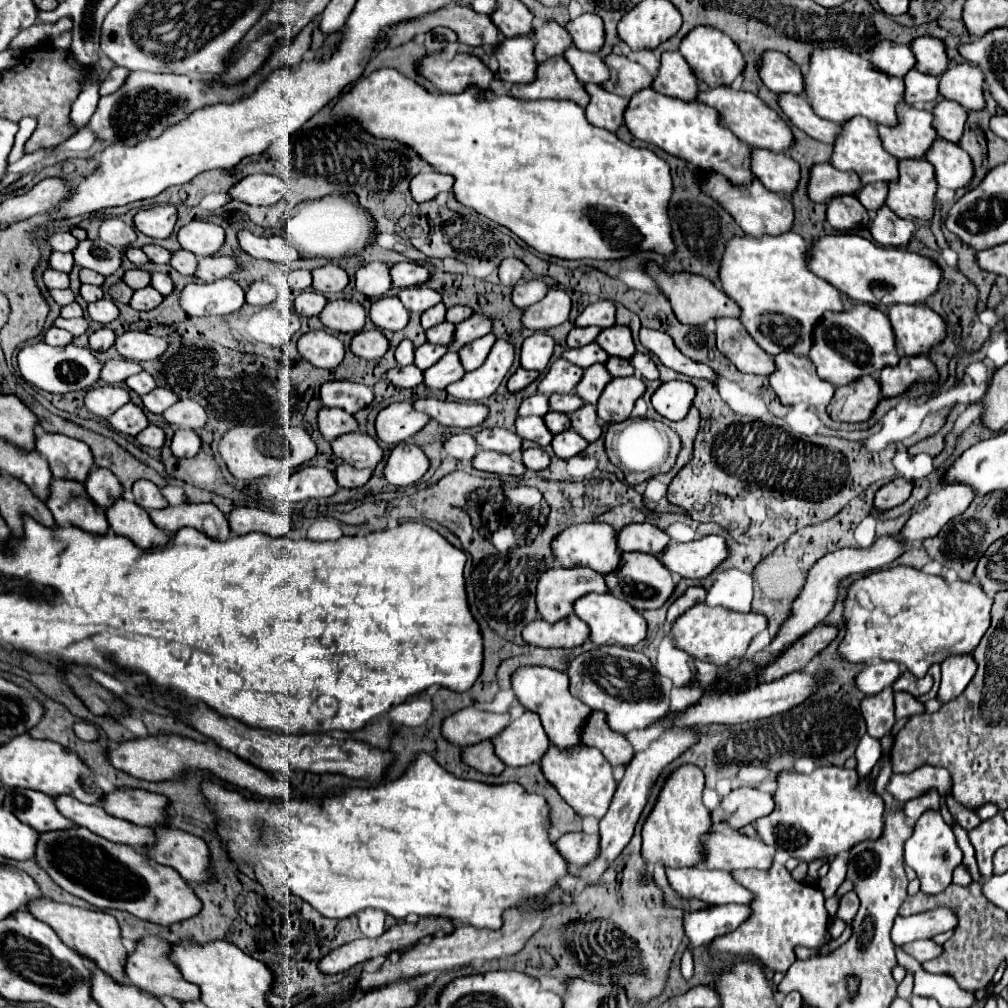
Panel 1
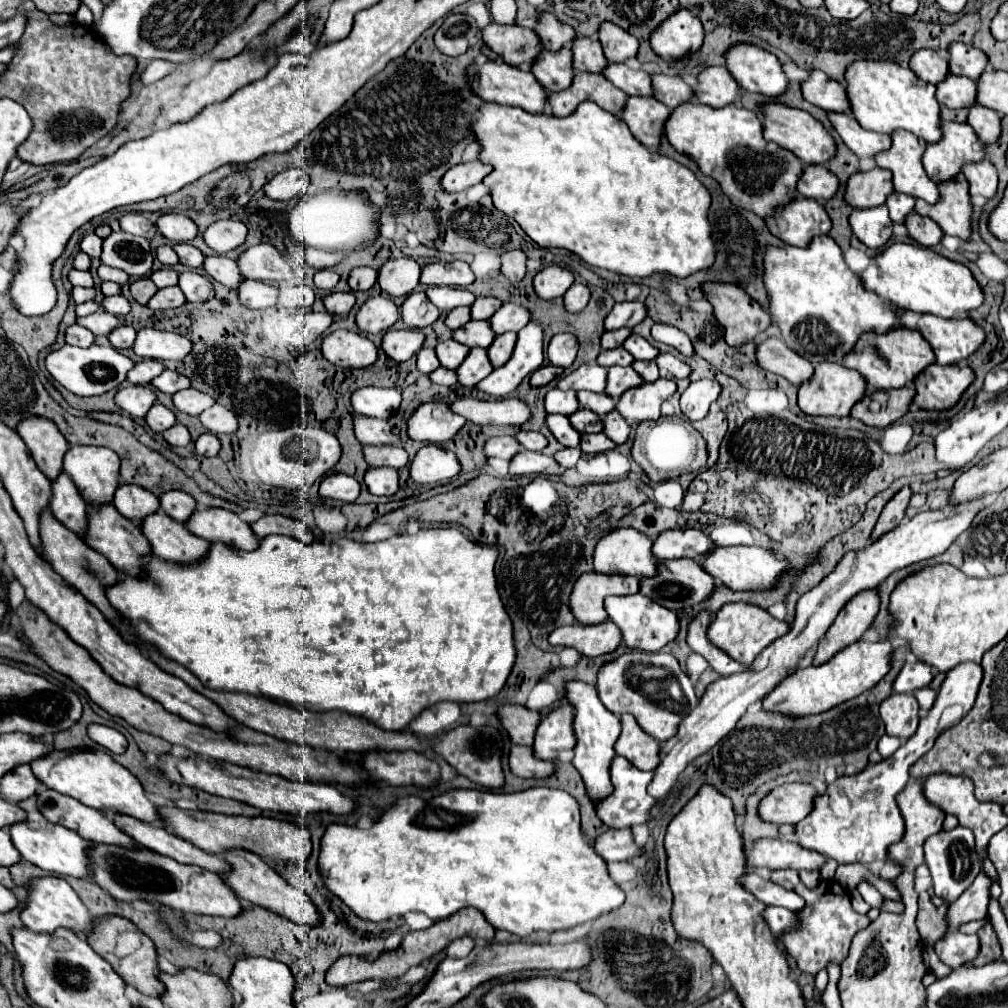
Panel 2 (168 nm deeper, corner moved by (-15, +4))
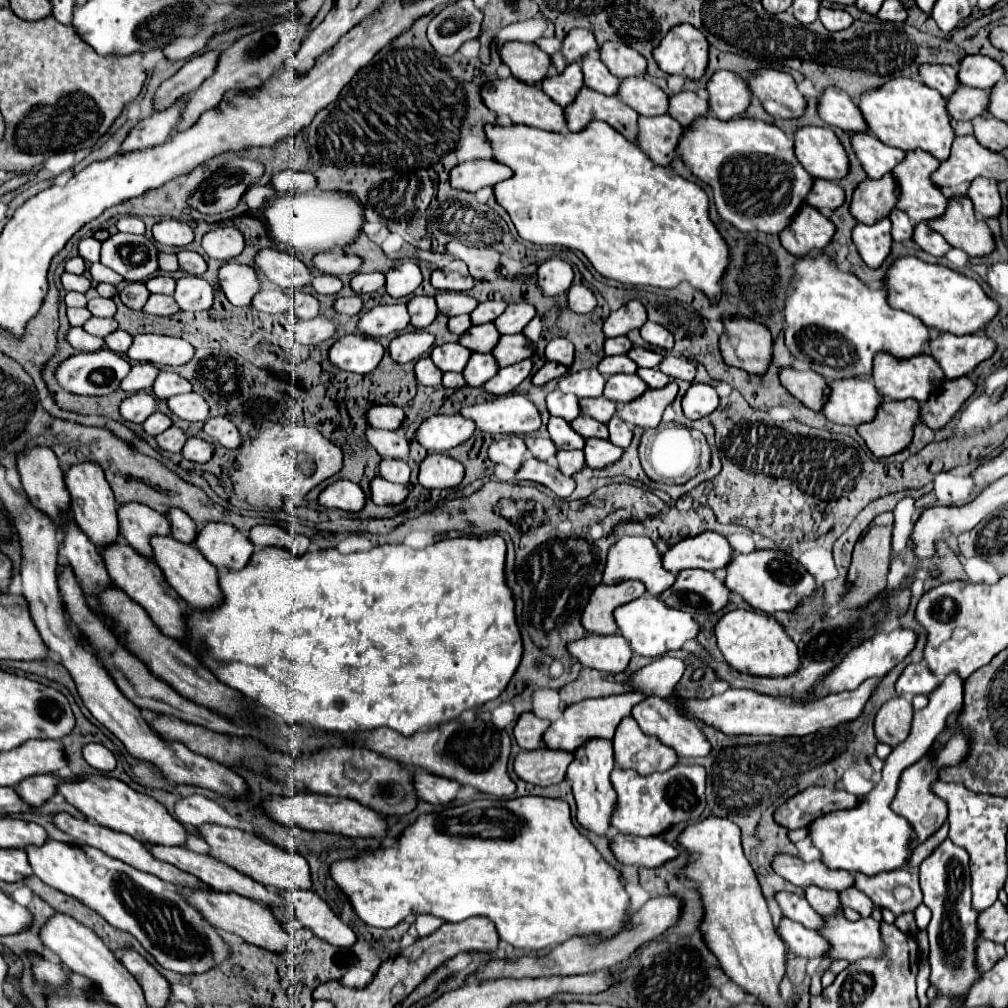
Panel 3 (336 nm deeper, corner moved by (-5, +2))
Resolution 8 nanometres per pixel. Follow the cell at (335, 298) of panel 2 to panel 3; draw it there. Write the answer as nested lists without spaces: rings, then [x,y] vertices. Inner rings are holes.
[[[353,296],[353,298],[337,298],[333,304],[335,312],[339,314],[347,314],[347,316],[355,316],[361,312],[361,298]]]

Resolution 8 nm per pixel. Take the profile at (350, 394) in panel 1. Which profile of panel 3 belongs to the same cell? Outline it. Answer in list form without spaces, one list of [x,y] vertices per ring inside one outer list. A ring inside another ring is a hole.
[[[381,404],[381,406],[371,406],[367,410],[367,422],[373,428],[385,428],[385,430],[397,430],[399,424],[403,422],[403,410],[395,404]]]

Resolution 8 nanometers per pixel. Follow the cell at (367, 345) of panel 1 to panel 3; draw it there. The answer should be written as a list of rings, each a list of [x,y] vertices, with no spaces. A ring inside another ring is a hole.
[[[415,330],[415,332],[405,332],[405,334],[399,334],[395,336],[391,342],[389,342],[389,356],[399,362],[399,364],[405,364],[405,362],[411,362],[411,360],[417,360],[421,358],[431,346],[433,346],[435,338],[425,332],[425,330]]]

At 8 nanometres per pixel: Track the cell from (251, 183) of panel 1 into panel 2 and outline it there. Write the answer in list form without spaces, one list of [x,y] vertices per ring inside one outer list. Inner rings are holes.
[[[289,168],[279,172],[273,180],[269,180],[263,190],[271,200],[291,200],[299,194],[305,194],[309,188],[309,176],[301,168]]]

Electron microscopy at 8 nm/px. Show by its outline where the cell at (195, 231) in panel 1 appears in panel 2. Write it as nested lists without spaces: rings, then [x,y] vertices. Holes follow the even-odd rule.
[[[219,220],[203,232],[203,238],[217,254],[227,254],[245,242],[247,226],[237,220]]]

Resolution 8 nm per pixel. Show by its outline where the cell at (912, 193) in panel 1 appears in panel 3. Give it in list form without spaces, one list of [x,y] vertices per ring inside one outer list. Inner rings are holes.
[[[967,196],[949,198],[945,214],[927,224],[931,230],[943,234],[953,248],[961,248],[969,256],[985,256],[995,248],[985,220],[975,218],[973,204]]]

